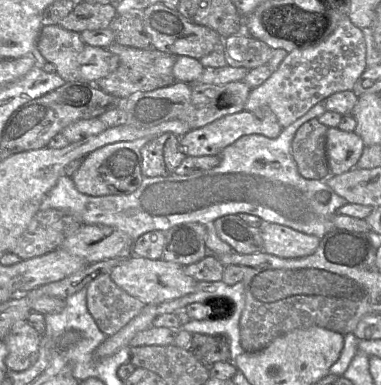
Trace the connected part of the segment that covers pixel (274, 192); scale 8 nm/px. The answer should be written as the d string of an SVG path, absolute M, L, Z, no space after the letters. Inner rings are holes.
M323 103L313 106L305 115L283 128L277 138L259 134L240 137L220 153L220 163L212 169L201 170L190 175L175 173L166 176L144 177L142 183L132 193L121 195L91 196L79 192L71 177L61 176L55 186L44 197L40 209L60 209L75 217L82 225L100 224L120 230L135 241L150 231L167 231L173 226L184 223L200 223L205 226L225 215L247 213L258 216L266 223L276 223L299 232L322 238L335 229L332 217L337 210L348 203L339 196L325 181L304 178L298 171L292 156L291 145L296 131L305 122L318 118L326 110Z

